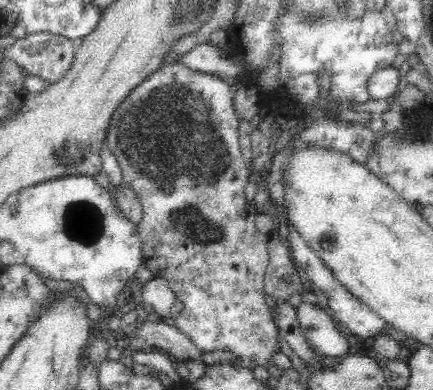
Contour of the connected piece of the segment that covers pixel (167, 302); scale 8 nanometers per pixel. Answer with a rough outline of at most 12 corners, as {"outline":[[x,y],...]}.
{"outline":[[153,277],[134,298],[152,306],[156,320],[170,321],[176,296]]}

